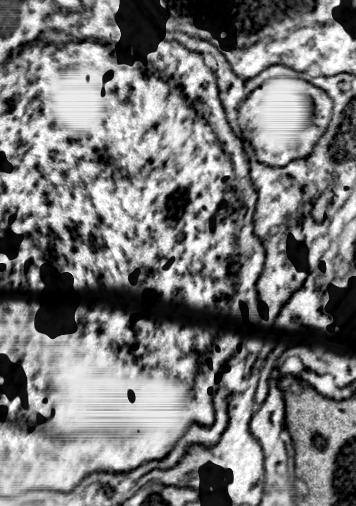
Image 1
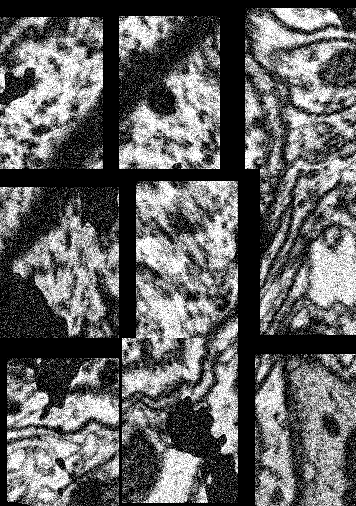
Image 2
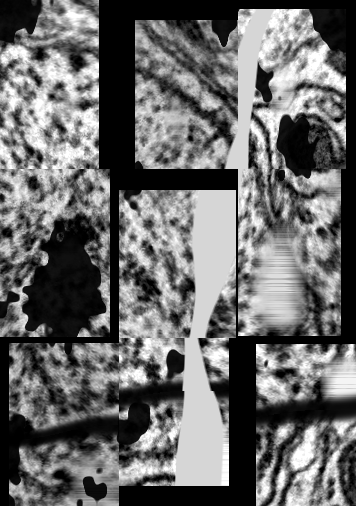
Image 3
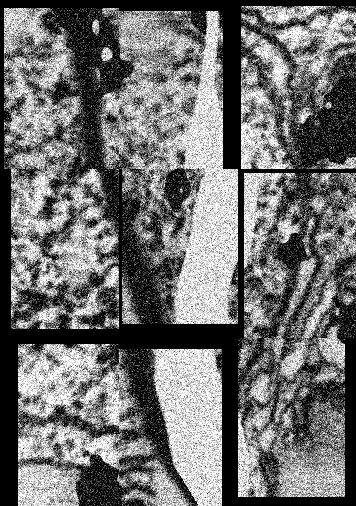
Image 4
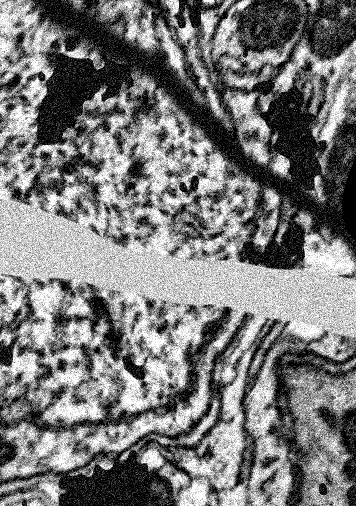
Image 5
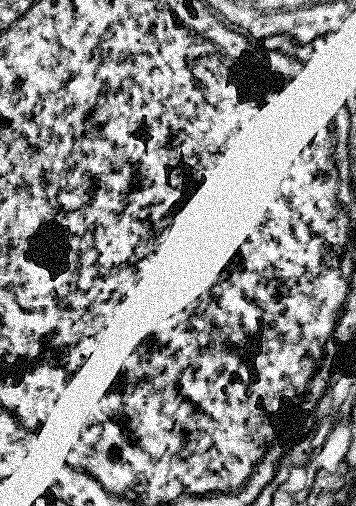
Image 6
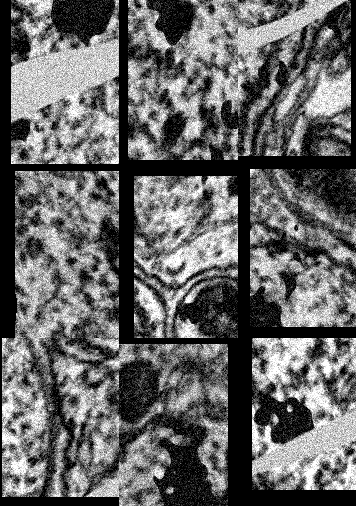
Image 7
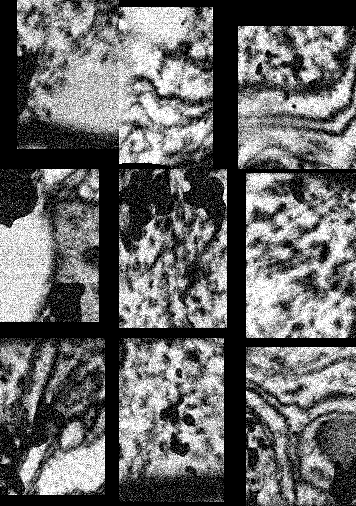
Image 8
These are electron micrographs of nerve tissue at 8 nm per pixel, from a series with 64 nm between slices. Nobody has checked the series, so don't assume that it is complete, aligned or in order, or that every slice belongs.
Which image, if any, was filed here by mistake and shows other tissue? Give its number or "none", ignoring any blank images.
none

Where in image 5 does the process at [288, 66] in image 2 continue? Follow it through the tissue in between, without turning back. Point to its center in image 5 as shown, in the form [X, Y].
[259, 32]

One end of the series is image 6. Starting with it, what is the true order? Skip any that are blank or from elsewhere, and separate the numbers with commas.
6, 4, 3, 8, 7, 5, 2, 1

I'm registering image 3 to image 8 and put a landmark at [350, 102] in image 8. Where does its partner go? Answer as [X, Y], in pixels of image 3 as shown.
[270, 490]

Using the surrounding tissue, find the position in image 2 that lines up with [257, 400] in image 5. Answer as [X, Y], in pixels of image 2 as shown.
[270, 399]

